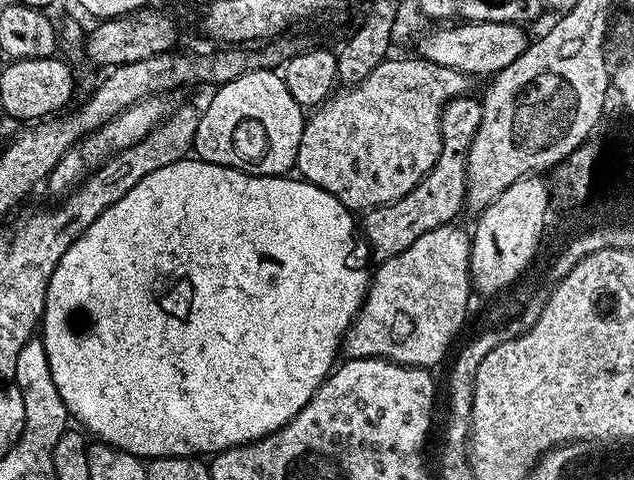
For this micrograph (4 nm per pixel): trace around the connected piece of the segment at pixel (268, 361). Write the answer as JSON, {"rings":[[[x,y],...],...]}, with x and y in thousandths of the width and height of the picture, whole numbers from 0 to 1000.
{"rings":[[[293,329],[270,346],[238,354],[238,363],[219,371],[219,379],[213,379],[213,388],[207,388],[207,396],[200,396],[200,404],[194,404],[194,413],[188,413],[188,421],[181,421],[178,429],[169,429],[169,438],[162,438],[162,446],[156,446],[156,454],[150,454],[150,463],[144,463],[144,471],[137,471],[134,485],[125,496],[118,496],[118,504],[112,504],[112,513],[99,529],[99,538],[93,538],[93,550],[87,554],[87,563],[74,588],[71,642],[65,648],[62,669],[62,706],[74,738],[74,763],[80,771],[87,813],[93,813],[93,829],[99,829],[110,869],[117,877],[121,873],[120,881],[136,902],[148,900],[153,906],[148,910],[158,923],[174,925],[188,938],[200,938],[208,950],[224,954],[252,954],[256,950],[309,950],[317,954],[325,948],[322,942],[330,942],[328,946],[356,942],[360,933],[374,933],[379,925],[394,925],[397,917],[412,917],[426,900],[440,896],[448,883],[459,879],[459,871],[465,871],[465,863],[472,863],[472,854],[478,854],[478,846],[484,846],[484,838],[491,838],[497,813],[503,813],[503,804],[511,796],[514,783],[525,773],[528,752],[533,748],[533,744],[530,746],[532,733],[535,742],[535,727],[544,706],[544,690],[563,660],[569,631],[576,625],[576,604],[582,598],[584,577],[579,567],[576,575],[573,560],[555,558],[550,552],[550,531],[557,525],[557,456],[560,456],[558,444],[547,429],[541,429],[541,421],[535,421],[535,413],[516,404],[516,396],[509,396],[503,388],[486,383],[484,377],[464,371],[456,363],[397,367],[388,358],[334,342],[325,333]]]}

